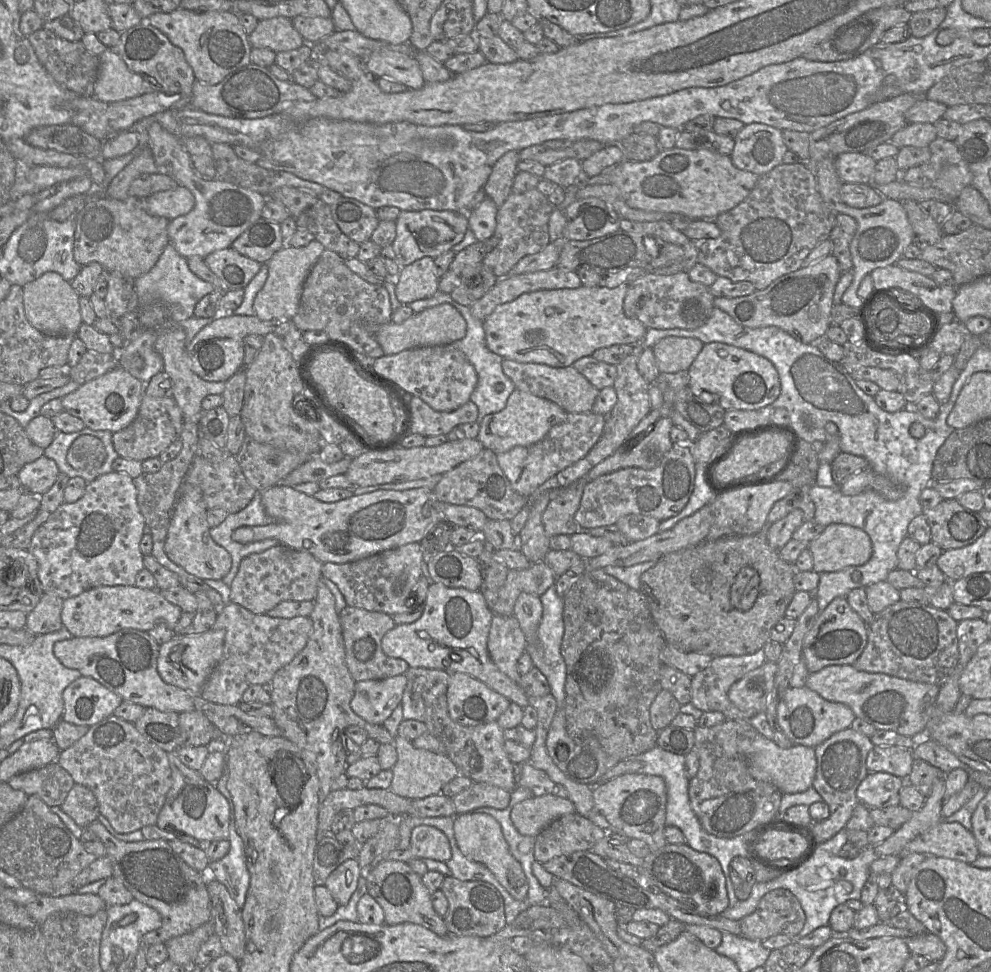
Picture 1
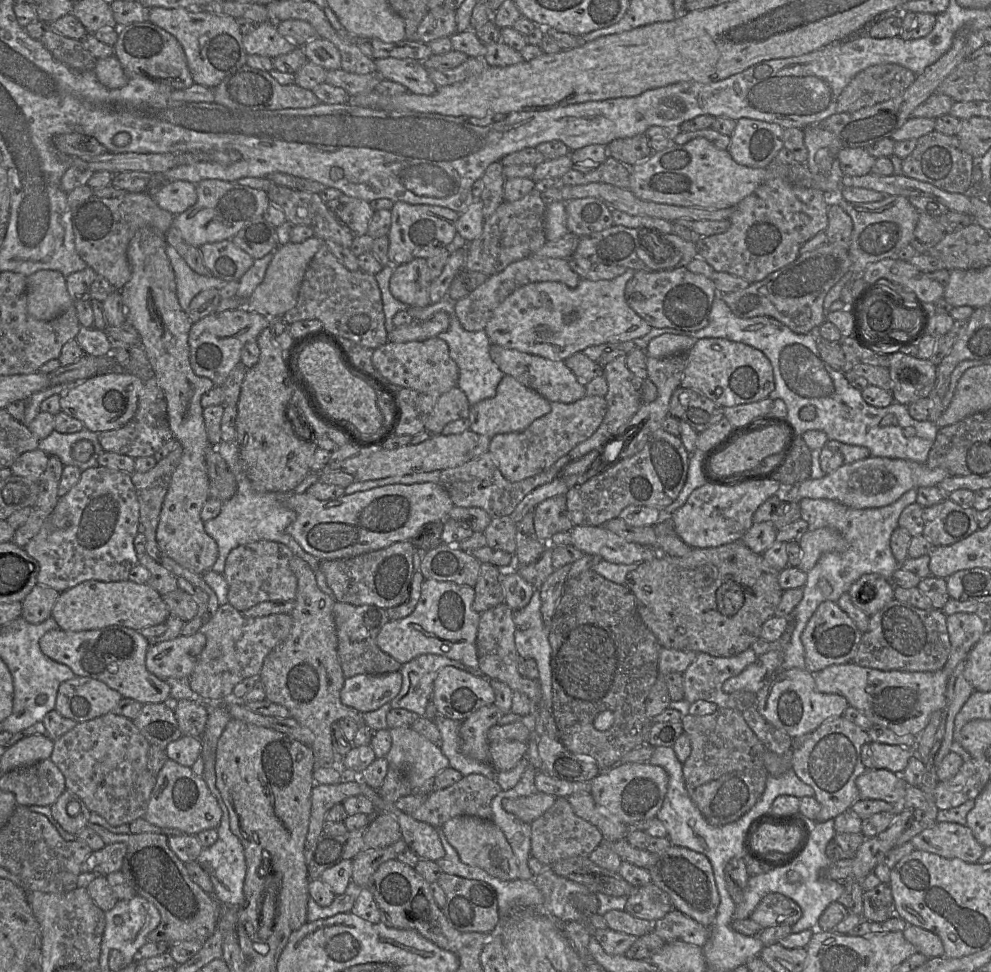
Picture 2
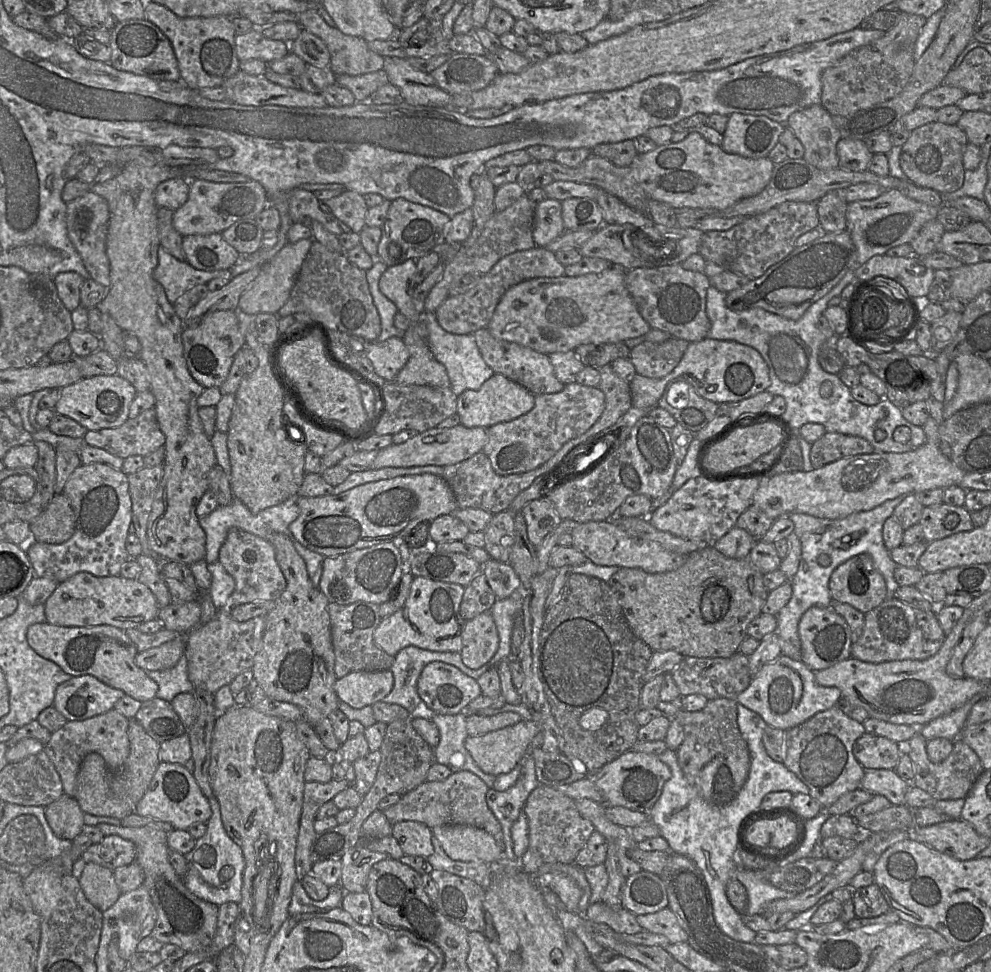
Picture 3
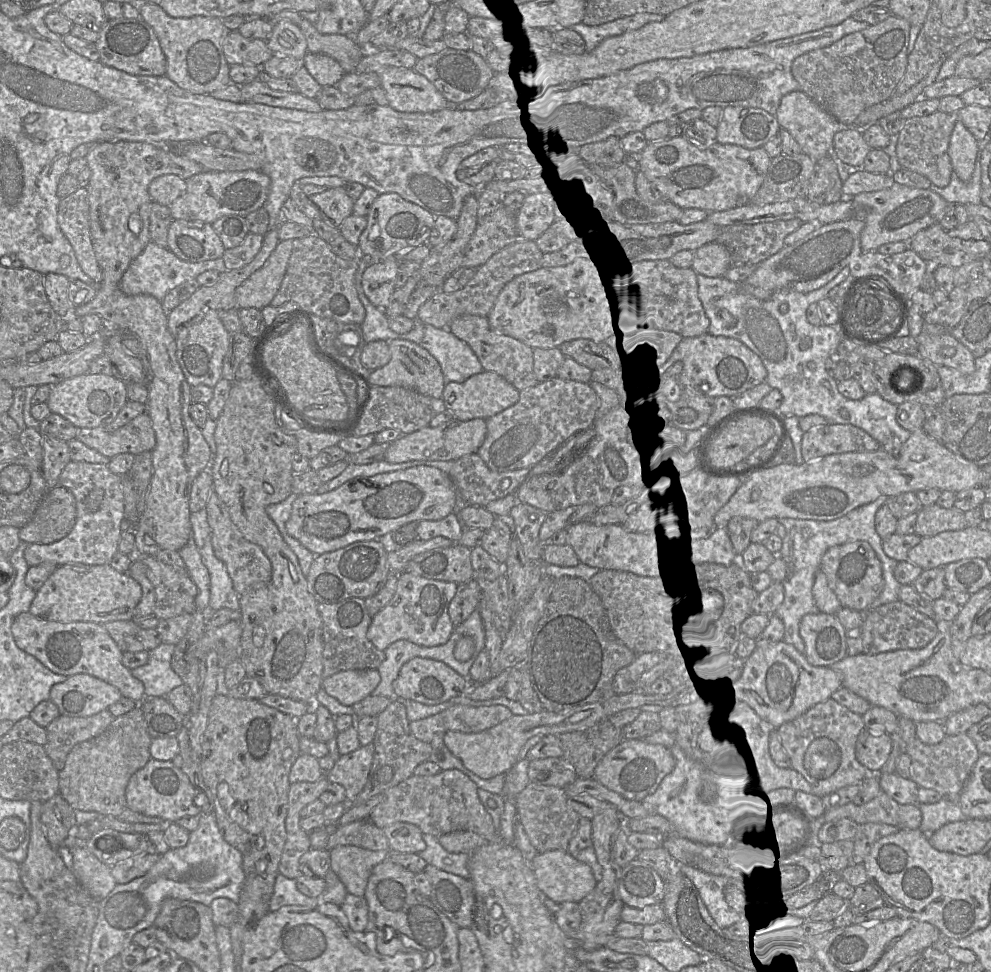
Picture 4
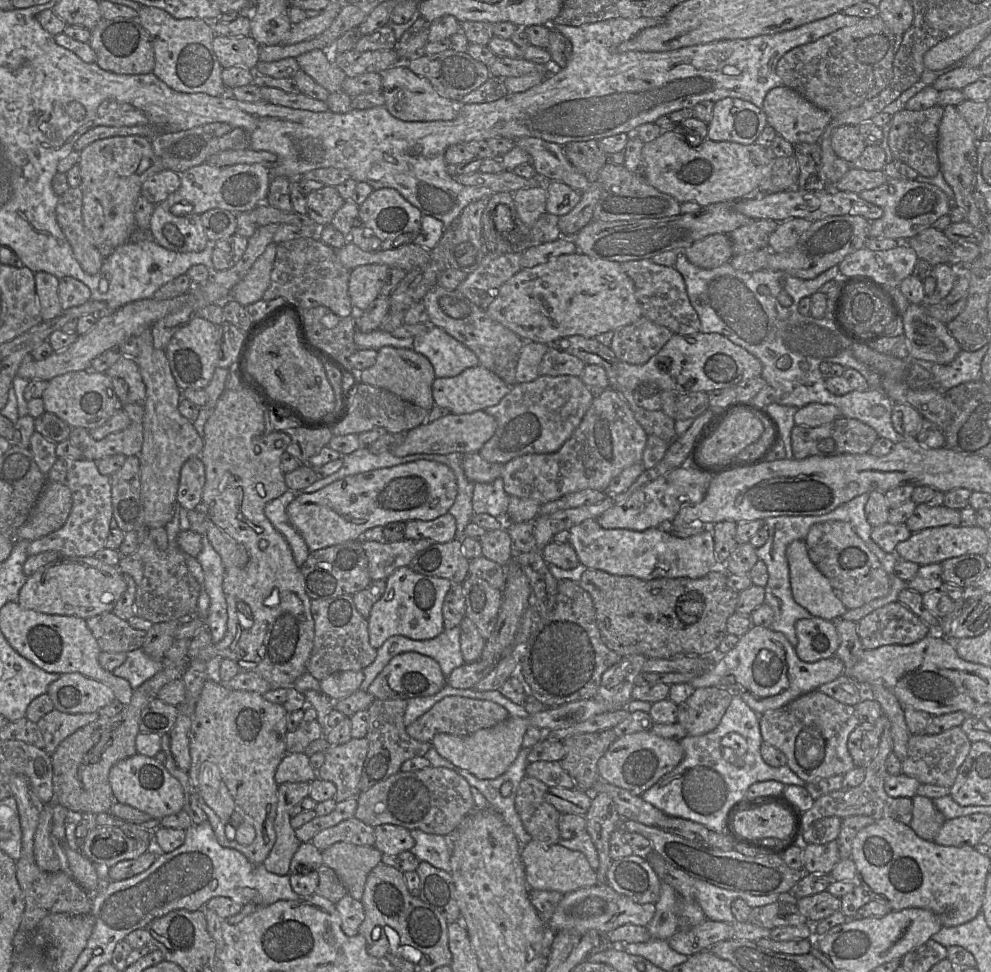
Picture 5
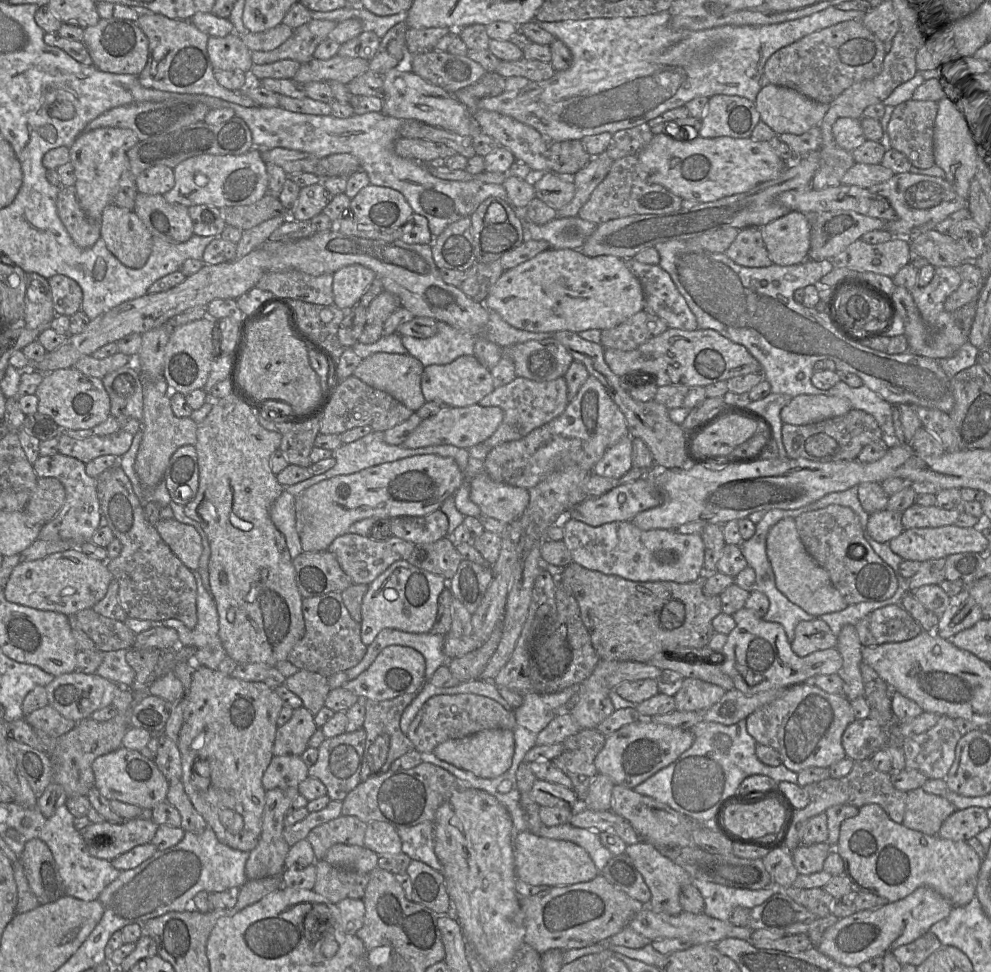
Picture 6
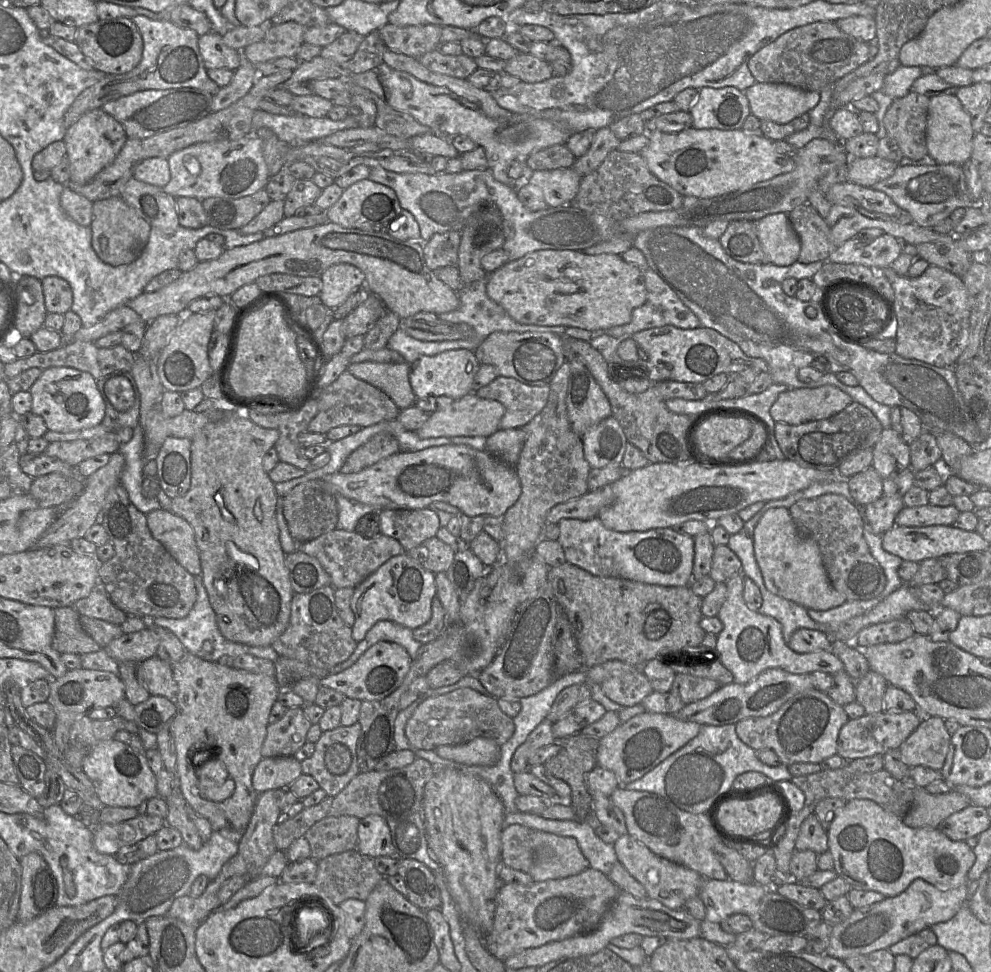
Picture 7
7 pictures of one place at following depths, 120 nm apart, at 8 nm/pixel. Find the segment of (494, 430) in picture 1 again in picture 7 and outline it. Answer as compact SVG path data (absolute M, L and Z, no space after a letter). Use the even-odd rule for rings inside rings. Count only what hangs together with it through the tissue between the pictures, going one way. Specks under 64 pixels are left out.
M447 350L433 356L421 356L411 365L409 381L417 399L448 396L457 400L473 392L473 381L479 367L480 362L473 351Z

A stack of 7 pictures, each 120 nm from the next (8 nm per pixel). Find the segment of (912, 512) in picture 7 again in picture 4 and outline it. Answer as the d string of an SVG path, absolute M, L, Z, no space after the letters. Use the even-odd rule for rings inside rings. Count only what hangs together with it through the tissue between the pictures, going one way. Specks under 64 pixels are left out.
M936 504L921 507L917 512L915 534L920 537L935 536L945 531L962 530L967 527L965 512Z

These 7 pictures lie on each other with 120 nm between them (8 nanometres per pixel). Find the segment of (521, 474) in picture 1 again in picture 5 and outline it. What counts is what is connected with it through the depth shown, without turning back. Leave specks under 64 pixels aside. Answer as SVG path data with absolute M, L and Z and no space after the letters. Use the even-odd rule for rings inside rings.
M539 375L531 382L515 384L498 404L484 410L495 418L497 428L478 452L487 462L500 464L526 454L555 452L579 426L594 396L577 376Z

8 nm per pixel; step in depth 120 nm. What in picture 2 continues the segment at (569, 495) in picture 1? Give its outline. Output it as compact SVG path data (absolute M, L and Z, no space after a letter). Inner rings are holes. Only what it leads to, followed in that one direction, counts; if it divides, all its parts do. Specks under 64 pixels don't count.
M557 495L539 503L534 509L534 529L539 540L549 543L552 536L559 532L570 532L574 527L566 504L565 495Z

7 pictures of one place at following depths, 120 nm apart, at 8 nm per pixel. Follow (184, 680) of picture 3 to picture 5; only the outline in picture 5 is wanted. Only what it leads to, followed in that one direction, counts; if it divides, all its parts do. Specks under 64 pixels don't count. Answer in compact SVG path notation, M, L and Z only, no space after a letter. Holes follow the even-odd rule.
M142 648L127 653L124 663L115 668L114 675L126 679L135 690L164 668L164 660L148 656Z

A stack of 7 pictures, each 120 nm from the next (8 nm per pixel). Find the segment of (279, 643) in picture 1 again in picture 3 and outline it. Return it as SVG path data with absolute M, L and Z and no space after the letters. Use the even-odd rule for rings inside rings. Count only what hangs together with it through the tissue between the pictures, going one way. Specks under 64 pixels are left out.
M219 609L213 619L197 626L186 637L184 656L187 659L189 681L195 688L212 695L229 685L239 674L252 669L254 657L262 648L266 629L265 617L239 622L232 618L230 609Z

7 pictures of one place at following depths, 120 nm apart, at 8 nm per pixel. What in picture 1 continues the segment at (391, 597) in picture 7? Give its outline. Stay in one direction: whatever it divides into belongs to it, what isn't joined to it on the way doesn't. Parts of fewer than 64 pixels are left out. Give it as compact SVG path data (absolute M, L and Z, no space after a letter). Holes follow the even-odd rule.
M431 582L421 617L413 623L396 625L389 630L382 638L382 649L387 656L402 659L412 668L437 669L448 674L468 674L500 693L509 701L524 708L529 705L528 696L520 685L498 669L488 653L487 640L493 615L491 608L488 607L484 596L479 590L449 588L440 583Z

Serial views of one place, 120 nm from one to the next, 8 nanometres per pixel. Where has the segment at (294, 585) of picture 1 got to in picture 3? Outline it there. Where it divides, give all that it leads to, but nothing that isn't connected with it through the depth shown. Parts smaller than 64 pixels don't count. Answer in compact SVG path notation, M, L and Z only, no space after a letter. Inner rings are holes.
M232 528L219 550L218 561L233 578L235 588L229 597L229 608L254 601L276 601L286 588L286 579L276 561L275 549L267 540Z

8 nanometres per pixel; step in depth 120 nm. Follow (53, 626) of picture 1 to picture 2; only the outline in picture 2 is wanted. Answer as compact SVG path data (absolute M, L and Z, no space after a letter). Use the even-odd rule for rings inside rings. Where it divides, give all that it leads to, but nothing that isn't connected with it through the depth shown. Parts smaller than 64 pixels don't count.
M37 584L22 602L22 617L31 624L39 624L52 615L61 592Z

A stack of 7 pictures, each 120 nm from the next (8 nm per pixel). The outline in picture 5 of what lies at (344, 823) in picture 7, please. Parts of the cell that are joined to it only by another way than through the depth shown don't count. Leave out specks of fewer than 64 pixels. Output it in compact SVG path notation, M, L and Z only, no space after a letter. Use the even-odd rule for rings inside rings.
M353 817L317 833L311 843L321 852L337 842L348 842L360 846L374 846L374 827Z

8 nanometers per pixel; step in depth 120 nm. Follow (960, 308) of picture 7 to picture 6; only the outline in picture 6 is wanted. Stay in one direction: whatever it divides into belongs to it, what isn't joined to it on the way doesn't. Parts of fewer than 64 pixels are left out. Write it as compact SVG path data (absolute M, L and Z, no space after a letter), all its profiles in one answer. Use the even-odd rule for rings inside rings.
M941 266L935 267L934 276L926 286L916 286L910 291L922 319L930 330L930 337L923 348L914 351L909 349L907 352L937 360L952 357L964 343L968 342L968 337L955 322L953 313L944 308L946 299L958 289L960 283L958 268Z

